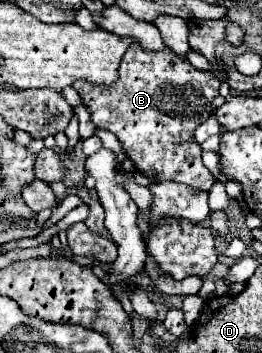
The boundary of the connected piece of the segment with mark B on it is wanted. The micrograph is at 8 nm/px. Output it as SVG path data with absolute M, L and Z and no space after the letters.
M136 42L126 50L118 72L120 78L114 86L98 86L98 84L88 84L84 80L72 84L72 88L82 98L82 104L88 108L90 120L96 124L96 128L104 128L116 134L128 158L152 182L182 182L196 190L210 190L216 180L210 174L210 170L206 170L206 166L202 164L200 158L202 148L194 140L194 130L210 118L214 110L212 100L218 96L220 82L210 72L196 70L188 60L178 58L168 48L150 52L142 50L142 46L136 46Z

